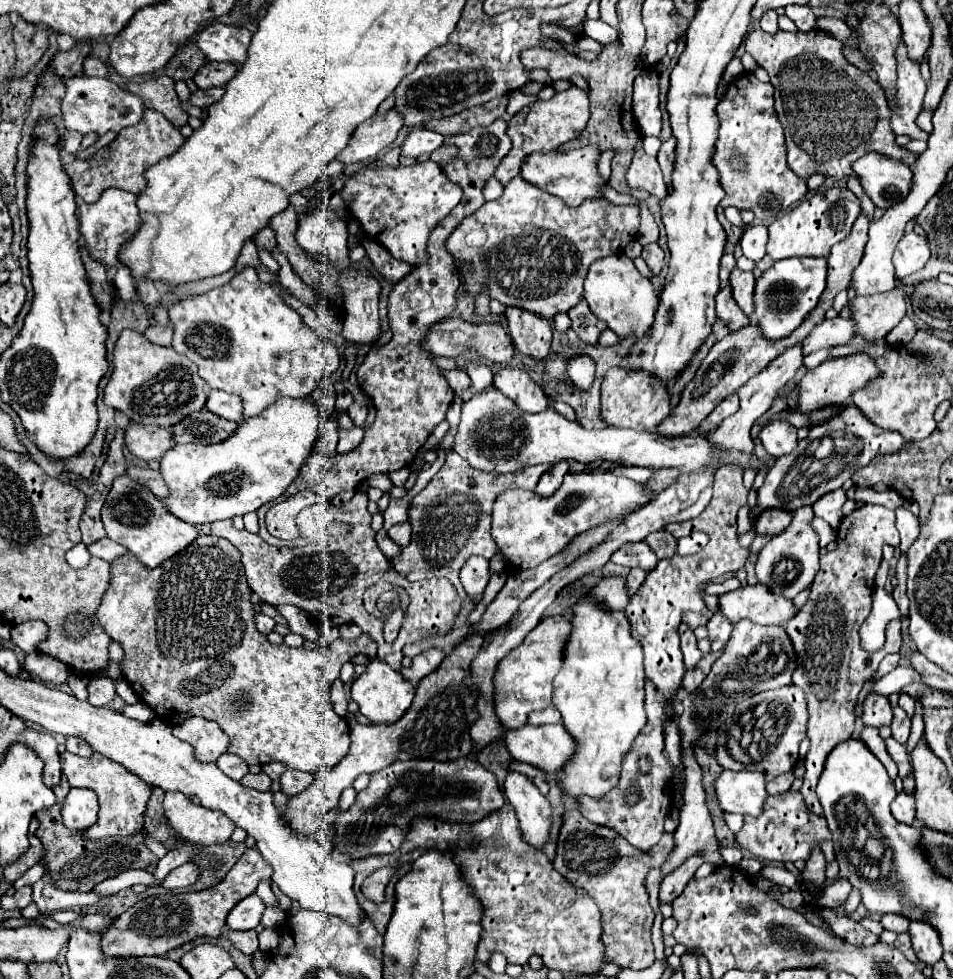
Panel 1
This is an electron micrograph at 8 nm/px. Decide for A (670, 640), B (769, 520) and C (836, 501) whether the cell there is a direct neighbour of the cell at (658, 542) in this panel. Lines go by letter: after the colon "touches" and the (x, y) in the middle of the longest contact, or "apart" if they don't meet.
A: touches (669, 533)
B: apart
C: apart

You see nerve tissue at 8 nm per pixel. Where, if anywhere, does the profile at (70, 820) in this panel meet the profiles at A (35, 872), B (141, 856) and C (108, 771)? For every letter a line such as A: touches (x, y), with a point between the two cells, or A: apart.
A: apart
B: touches (61, 816)
C: touches (97, 802)

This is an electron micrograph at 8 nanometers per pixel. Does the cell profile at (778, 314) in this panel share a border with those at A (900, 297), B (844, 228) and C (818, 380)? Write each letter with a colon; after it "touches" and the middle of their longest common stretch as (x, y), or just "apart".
A: apart
B: touches (801, 256)
C: apart

